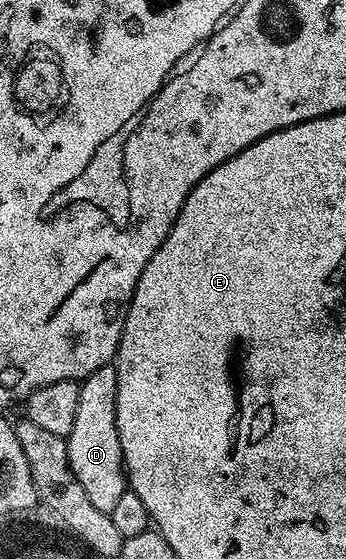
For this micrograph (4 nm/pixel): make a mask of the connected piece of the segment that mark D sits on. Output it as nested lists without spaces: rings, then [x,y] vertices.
[[[113,363],[92,370],[80,381],[80,402],[76,402],[76,422],[72,422],[72,434],[64,439],[68,450],[68,462],[76,482],[84,486],[84,494],[92,501],[96,510],[111,512],[116,507],[120,494],[128,490],[126,465],[122,463],[120,434],[116,426],[116,386],[118,370]]]

